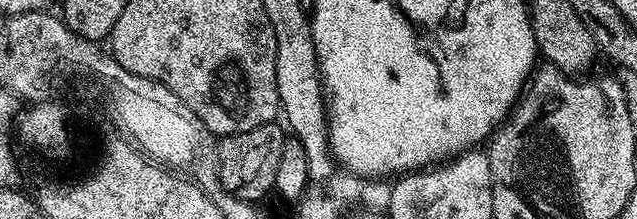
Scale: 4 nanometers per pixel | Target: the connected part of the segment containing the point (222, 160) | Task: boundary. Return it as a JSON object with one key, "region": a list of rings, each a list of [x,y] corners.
{"region":[[[277,122],[265,123],[248,133],[223,135],[218,139],[218,177],[221,190],[238,199],[259,201],[275,190],[277,169],[280,166],[281,150],[288,138],[287,132]]]}

